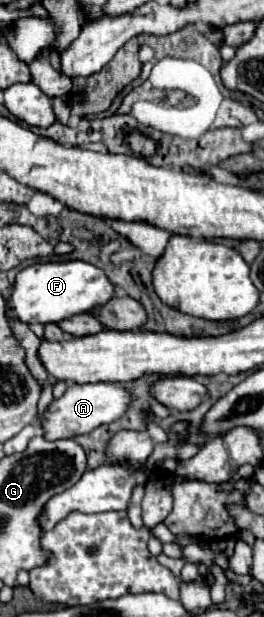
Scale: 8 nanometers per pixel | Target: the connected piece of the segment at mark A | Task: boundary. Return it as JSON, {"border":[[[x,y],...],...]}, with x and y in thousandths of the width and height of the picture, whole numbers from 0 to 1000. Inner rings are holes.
{"border":[[[318,621],[318,624],[273,624],[258,634],[227,643],[205,647],[182,666],[159,673],[152,689],[167,692],[167,708],[189,715],[242,712],[242,708],[288,708],[341,702],[386,686],[424,686],[455,679],[492,656],[492,634],[470,624],[447,621]]]}

